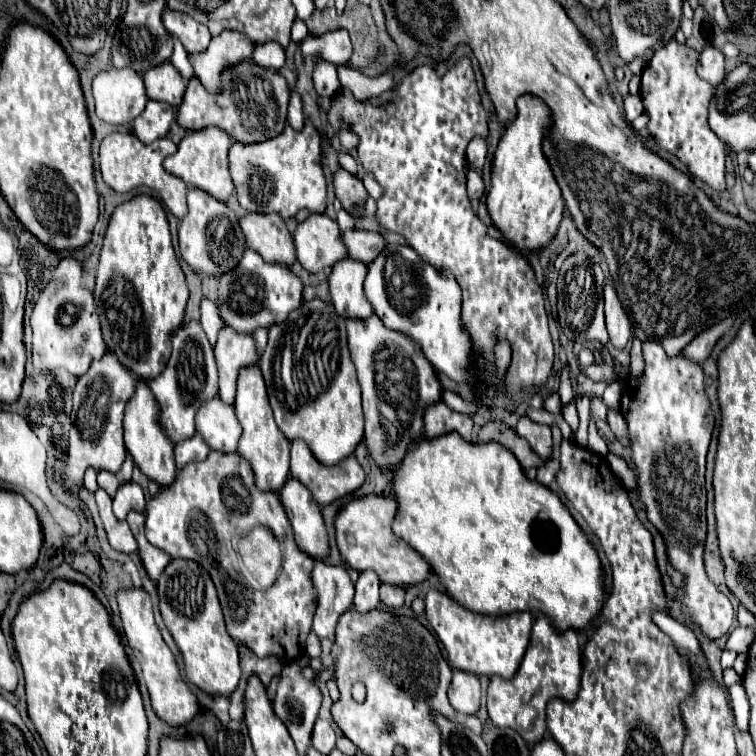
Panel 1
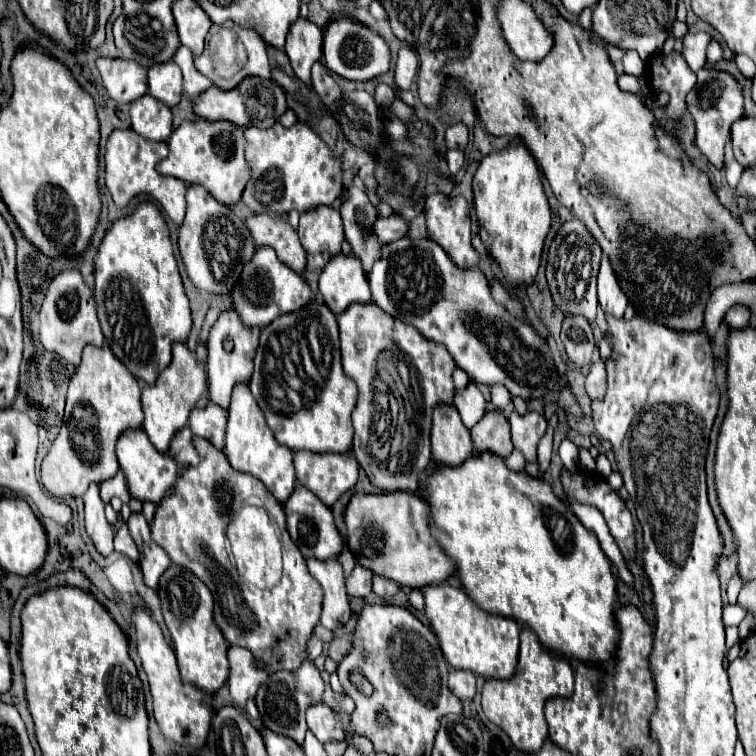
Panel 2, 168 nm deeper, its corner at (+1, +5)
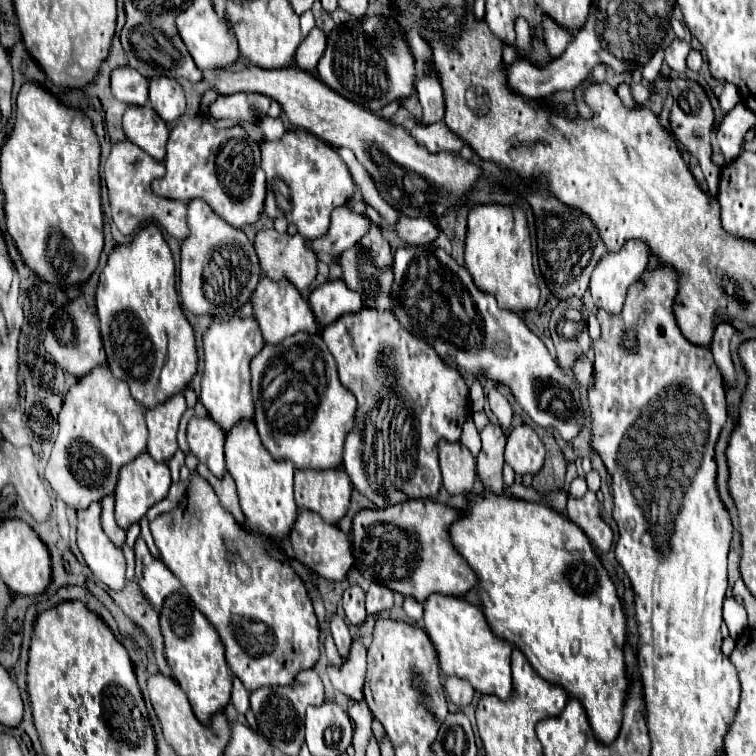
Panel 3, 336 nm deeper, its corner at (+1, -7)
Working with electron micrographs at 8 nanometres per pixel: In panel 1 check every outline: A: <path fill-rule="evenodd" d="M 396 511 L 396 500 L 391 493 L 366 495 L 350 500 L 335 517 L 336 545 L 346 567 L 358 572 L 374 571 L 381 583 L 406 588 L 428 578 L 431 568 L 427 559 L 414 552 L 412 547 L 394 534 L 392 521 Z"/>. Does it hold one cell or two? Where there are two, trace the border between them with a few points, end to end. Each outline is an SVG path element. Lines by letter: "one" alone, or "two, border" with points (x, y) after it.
A: one

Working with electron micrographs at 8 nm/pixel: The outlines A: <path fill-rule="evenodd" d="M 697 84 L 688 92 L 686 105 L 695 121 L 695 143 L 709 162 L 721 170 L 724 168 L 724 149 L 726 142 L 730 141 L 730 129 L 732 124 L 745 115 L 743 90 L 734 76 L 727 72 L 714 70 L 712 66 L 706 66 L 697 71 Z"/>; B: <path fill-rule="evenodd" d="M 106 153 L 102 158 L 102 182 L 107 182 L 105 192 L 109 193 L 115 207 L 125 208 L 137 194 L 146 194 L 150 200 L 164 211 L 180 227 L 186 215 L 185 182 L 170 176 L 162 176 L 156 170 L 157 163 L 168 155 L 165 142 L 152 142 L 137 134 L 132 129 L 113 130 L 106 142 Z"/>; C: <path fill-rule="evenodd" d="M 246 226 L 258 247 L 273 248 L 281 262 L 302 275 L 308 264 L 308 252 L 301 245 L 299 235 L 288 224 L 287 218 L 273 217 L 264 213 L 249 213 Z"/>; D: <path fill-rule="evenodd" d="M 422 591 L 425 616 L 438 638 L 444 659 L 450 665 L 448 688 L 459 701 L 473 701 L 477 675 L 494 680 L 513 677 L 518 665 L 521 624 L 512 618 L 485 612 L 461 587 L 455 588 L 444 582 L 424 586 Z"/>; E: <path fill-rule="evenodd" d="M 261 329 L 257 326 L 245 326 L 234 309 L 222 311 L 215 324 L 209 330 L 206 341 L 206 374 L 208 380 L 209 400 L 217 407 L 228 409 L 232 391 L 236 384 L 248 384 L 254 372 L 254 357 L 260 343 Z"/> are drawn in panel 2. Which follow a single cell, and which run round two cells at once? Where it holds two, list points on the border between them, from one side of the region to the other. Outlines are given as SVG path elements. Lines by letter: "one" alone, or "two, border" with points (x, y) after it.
A: one
B: one
C: one
D: two, border (450, 667), (469, 669), (476, 675)
E: one

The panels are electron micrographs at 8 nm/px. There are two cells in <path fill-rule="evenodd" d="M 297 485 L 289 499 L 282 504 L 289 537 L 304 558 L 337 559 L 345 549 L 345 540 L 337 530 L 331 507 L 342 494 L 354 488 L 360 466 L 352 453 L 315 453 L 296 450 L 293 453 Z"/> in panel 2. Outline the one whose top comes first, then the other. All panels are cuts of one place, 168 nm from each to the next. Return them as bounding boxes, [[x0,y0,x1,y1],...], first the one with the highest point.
[[293,450,360,509],[282,485,345,560]]

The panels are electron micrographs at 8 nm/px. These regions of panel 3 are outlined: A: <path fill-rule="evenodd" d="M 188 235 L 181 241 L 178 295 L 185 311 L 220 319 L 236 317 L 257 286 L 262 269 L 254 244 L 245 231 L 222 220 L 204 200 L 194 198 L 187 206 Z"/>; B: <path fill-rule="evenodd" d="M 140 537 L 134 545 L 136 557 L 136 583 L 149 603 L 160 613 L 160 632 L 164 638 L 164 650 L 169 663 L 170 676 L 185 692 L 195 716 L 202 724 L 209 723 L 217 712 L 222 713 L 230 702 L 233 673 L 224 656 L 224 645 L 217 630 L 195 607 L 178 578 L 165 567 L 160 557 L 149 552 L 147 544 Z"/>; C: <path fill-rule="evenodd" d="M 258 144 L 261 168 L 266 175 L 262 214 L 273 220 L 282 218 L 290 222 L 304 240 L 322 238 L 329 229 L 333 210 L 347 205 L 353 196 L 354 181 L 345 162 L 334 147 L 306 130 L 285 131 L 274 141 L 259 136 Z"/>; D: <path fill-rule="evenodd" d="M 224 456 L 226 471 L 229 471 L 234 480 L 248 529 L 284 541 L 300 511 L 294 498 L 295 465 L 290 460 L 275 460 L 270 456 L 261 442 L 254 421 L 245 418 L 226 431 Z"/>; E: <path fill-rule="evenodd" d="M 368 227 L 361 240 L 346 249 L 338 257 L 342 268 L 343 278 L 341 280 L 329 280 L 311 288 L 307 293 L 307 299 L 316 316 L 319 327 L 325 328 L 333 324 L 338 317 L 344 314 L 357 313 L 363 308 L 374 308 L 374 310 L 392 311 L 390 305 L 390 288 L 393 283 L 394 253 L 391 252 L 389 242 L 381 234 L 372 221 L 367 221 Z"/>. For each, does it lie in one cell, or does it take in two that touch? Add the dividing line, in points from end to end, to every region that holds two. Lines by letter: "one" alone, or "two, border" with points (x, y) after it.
A: one
B: two, border (181, 590), (171, 593), (162, 602), (159, 611)
C: one
D: one
E: two, border (342, 279), (361, 297), (365, 307)

